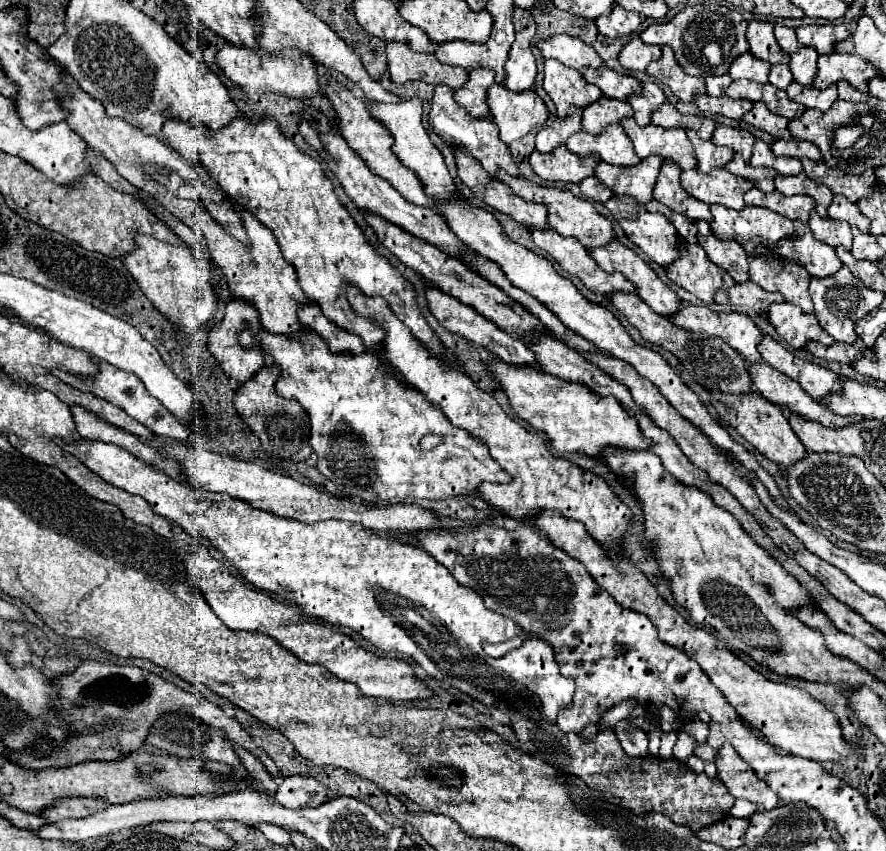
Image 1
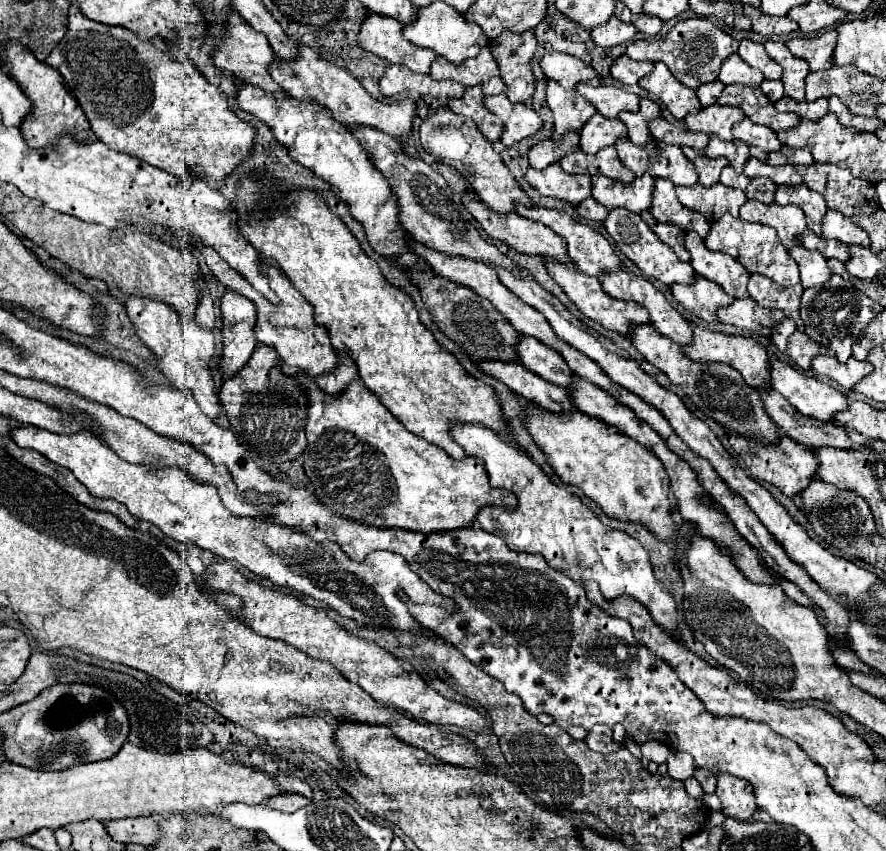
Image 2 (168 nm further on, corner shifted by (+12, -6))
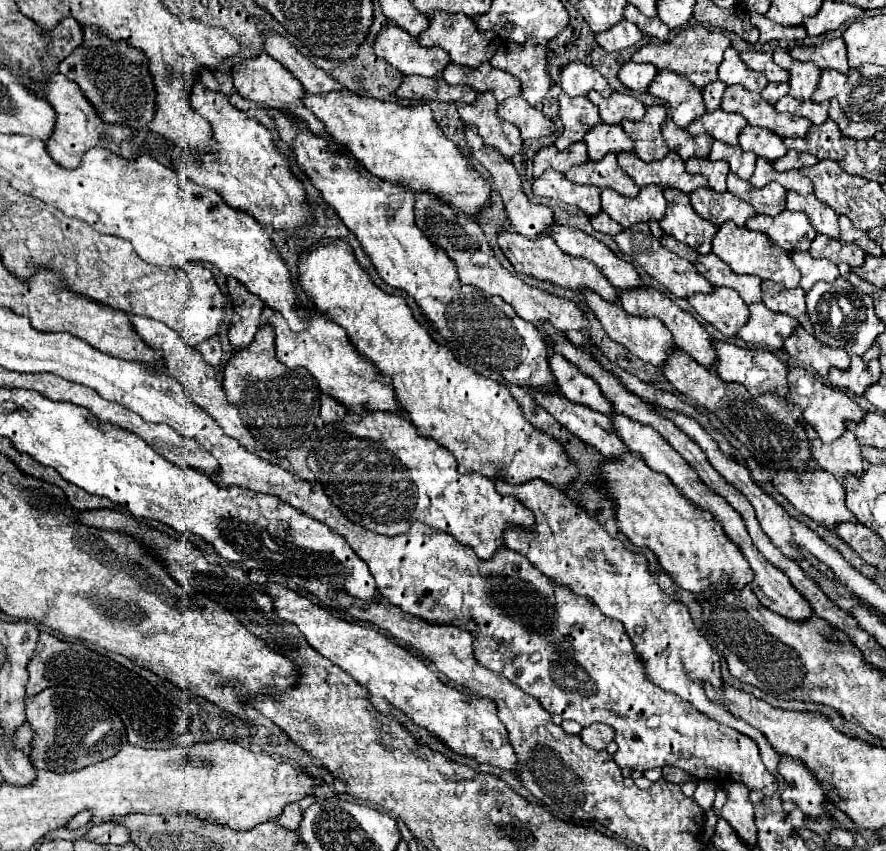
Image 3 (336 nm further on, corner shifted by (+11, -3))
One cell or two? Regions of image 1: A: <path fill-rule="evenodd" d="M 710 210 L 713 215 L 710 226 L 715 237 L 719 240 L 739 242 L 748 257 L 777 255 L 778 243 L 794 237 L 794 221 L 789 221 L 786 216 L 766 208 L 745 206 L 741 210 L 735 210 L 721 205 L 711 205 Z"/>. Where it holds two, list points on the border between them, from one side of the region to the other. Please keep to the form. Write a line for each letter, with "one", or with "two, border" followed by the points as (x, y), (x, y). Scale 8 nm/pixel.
A: one

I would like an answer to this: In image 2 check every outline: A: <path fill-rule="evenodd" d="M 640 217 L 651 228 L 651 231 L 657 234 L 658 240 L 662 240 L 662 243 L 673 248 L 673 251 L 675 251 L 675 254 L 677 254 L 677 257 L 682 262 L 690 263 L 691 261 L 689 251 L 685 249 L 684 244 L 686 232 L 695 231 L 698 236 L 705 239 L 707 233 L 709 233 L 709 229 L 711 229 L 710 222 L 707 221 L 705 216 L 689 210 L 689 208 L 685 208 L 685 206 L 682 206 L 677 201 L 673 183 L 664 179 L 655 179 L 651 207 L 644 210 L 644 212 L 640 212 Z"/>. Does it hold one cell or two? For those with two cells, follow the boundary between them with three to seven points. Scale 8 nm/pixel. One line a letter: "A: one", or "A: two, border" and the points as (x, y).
A: two, border (649, 209), (648, 211), (661, 222), (672, 223), (686, 231)

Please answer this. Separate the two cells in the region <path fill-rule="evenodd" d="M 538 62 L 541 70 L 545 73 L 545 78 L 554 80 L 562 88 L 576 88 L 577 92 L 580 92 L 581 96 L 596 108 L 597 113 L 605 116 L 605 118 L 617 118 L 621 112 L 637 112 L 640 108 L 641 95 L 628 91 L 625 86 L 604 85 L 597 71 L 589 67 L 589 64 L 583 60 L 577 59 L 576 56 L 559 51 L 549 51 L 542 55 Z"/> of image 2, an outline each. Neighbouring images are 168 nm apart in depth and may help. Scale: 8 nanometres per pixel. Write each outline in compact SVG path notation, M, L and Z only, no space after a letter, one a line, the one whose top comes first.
M549 51L538 59L545 78L554 80L562 88L576 88L577 84L585 83L591 86L602 85L602 78L589 64L559 51Z
M580 83L577 84L576 90L605 118L617 118L621 112L637 112L640 108L641 95L628 91L625 86L602 84L594 87Z

